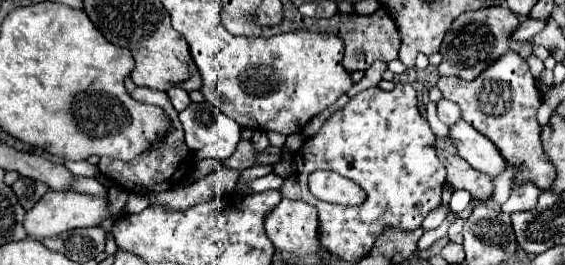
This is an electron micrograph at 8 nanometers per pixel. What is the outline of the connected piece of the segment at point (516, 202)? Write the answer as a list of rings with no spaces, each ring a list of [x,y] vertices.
[[[523,182],[519,188],[515,188],[509,196],[509,200],[501,206],[503,212],[513,214],[513,212],[525,212],[535,208],[537,198],[539,198],[539,188],[533,182]]]

